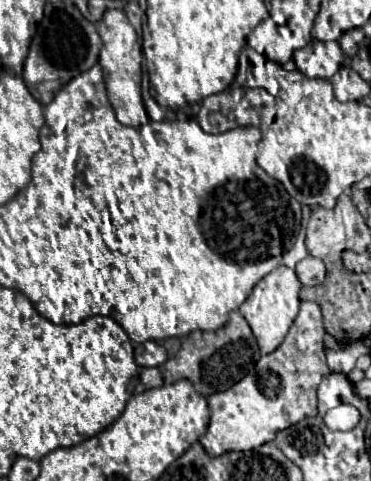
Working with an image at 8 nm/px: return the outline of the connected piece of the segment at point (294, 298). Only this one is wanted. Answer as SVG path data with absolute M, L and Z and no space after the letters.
M296 266L294 269L288 269L288 267L278 267L274 269L272 273L268 273L254 289L252 293L248 295L248 299L240 305L240 313L246 317L250 329L254 329L254 337L258 341L258 347L260 351L266 355L266 353L272 353L286 337L292 321L296 319L298 315L298 307L300 307L300 281L298 281L298 275L296 277Z

